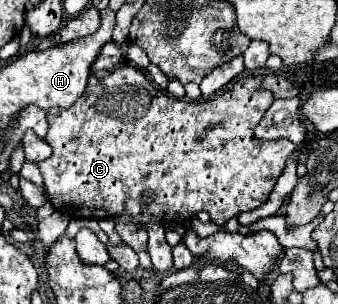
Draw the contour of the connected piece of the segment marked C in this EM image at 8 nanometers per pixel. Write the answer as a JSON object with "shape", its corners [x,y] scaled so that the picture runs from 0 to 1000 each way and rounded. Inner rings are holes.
{"shape":[[[364,214],[299,260],[269,247],[257,299],[204,359],[139,365],[145,438],[133,464],[151,477],[157,510],[115,536],[139,655],[163,694],[204,720],[346,714],[364,701],[370,661],[393,648],[423,681],[417,734],[441,720],[476,734],[547,727],[589,694],[612,694],[648,747],[713,694],[760,688],[796,655],[820,582],[843,556],[849,516],[879,490],[849,457],[766,464],[749,451],[749,424],[808,339],[808,313],[772,286],[772,260],[772,247],[719,247],[683,299],[666,293],[630,313],[630,326],[553,339],[476,299],[429,240],[388,214]],[[423,622],[459,635],[435,681],[417,661]]]}

